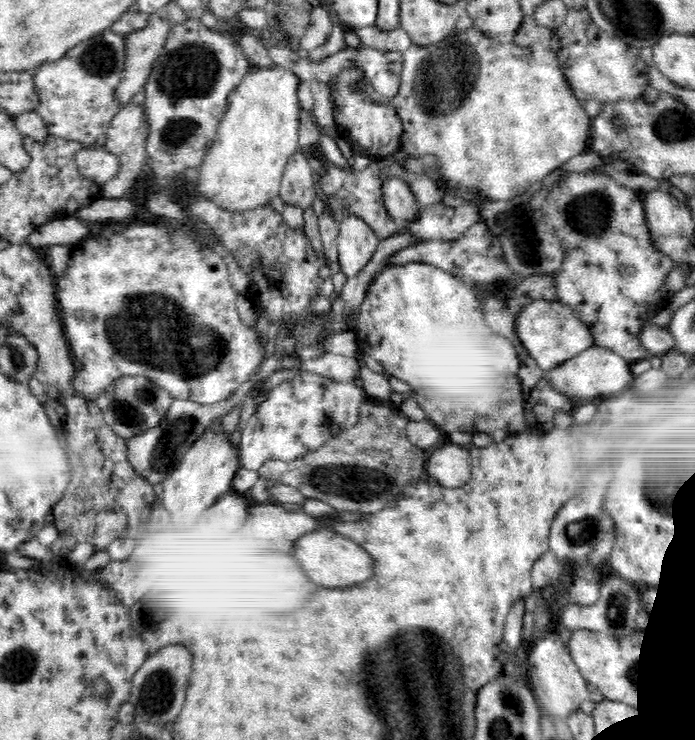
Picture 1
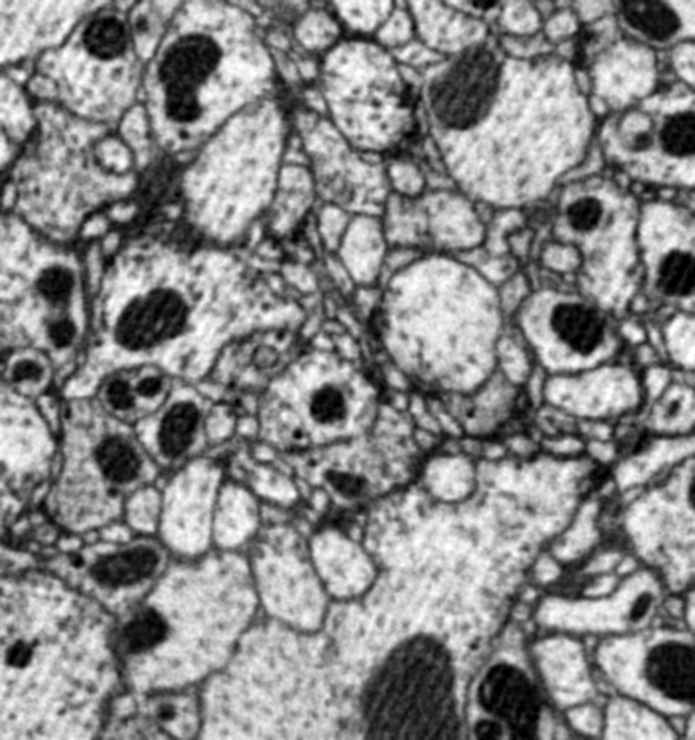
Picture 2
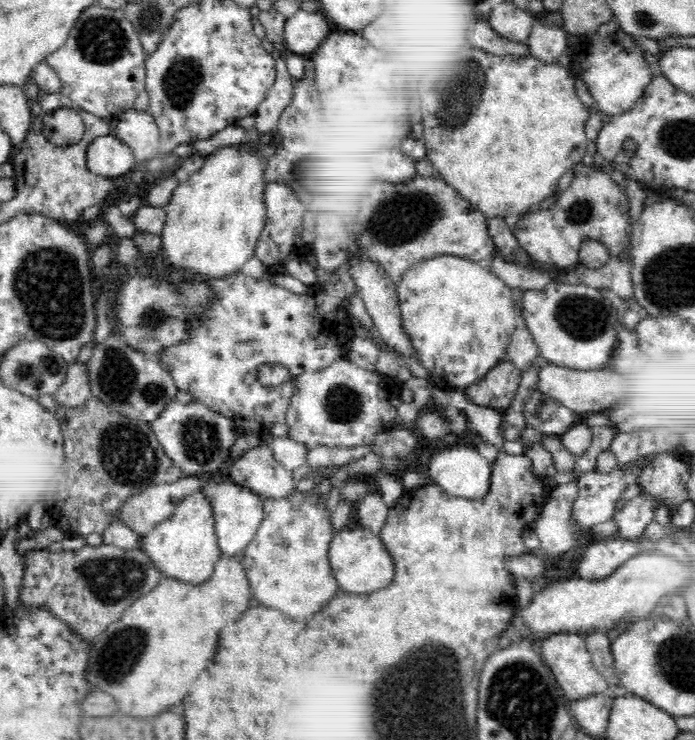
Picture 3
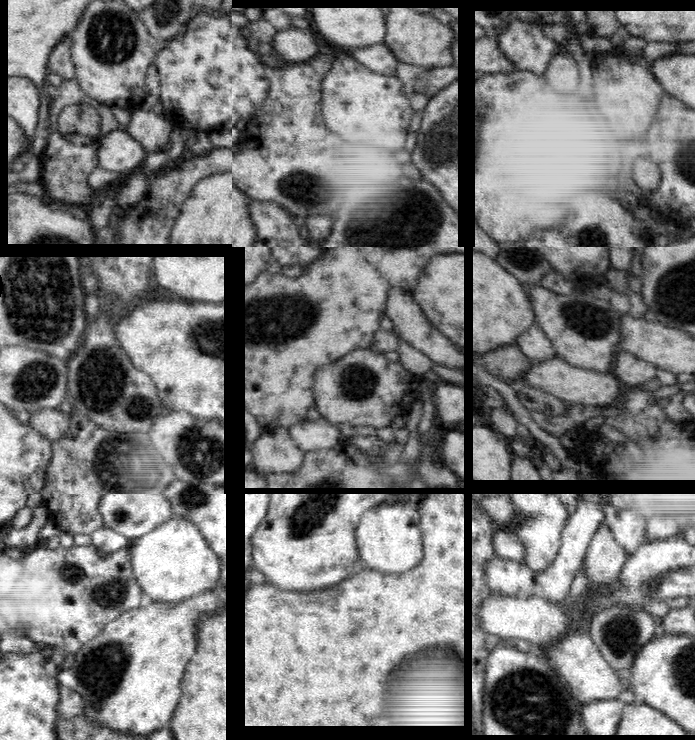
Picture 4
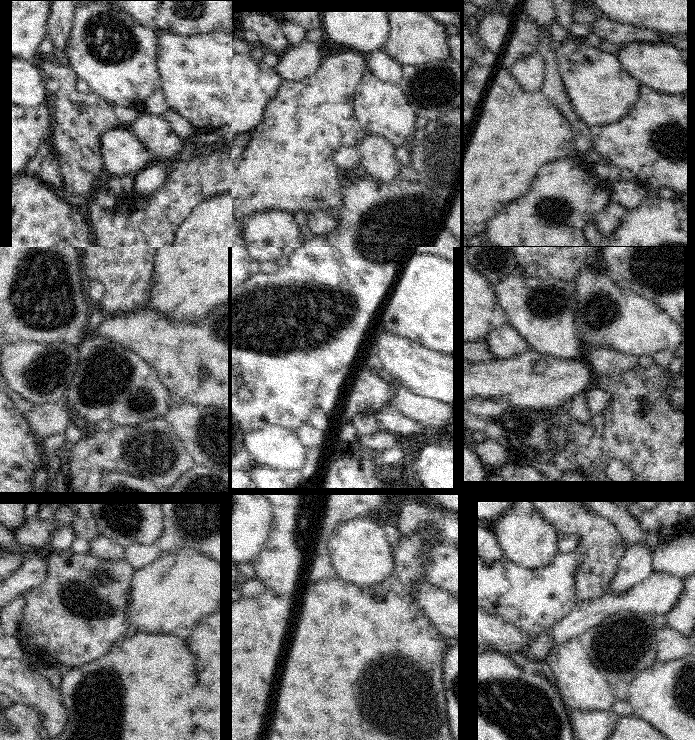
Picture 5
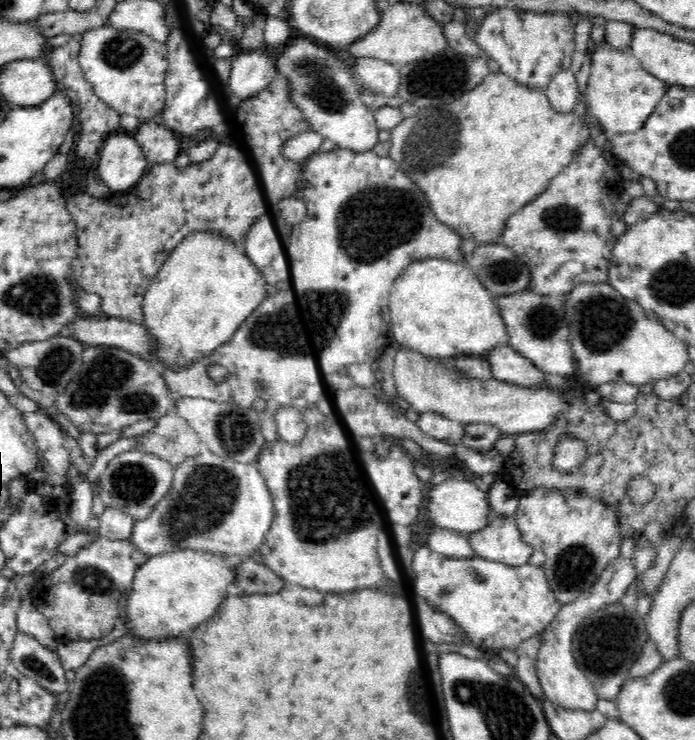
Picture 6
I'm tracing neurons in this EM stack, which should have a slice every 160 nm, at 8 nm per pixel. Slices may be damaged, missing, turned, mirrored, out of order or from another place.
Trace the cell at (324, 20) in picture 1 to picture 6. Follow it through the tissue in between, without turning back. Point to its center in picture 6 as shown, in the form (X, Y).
(252, 71)

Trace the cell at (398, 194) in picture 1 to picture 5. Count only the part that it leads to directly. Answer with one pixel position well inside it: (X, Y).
(379, 158)

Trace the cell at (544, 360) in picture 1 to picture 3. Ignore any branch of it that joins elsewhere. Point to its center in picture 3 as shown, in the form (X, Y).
(575, 328)

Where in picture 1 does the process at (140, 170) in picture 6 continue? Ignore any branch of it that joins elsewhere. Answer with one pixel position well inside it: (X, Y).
(97, 165)

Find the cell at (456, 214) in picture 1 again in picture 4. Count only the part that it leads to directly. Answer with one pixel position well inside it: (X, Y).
(261, 345)

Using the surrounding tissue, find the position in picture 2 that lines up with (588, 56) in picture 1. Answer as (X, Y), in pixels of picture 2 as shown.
(603, 61)

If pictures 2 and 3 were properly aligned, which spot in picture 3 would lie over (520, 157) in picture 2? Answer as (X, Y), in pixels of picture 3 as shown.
(514, 154)

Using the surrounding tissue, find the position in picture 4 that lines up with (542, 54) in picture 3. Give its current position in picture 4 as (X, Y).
(551, 70)

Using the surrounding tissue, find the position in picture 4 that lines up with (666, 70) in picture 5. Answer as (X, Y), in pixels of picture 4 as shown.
(694, 81)

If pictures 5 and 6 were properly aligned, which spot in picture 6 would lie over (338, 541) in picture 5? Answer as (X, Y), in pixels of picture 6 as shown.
(380, 548)

